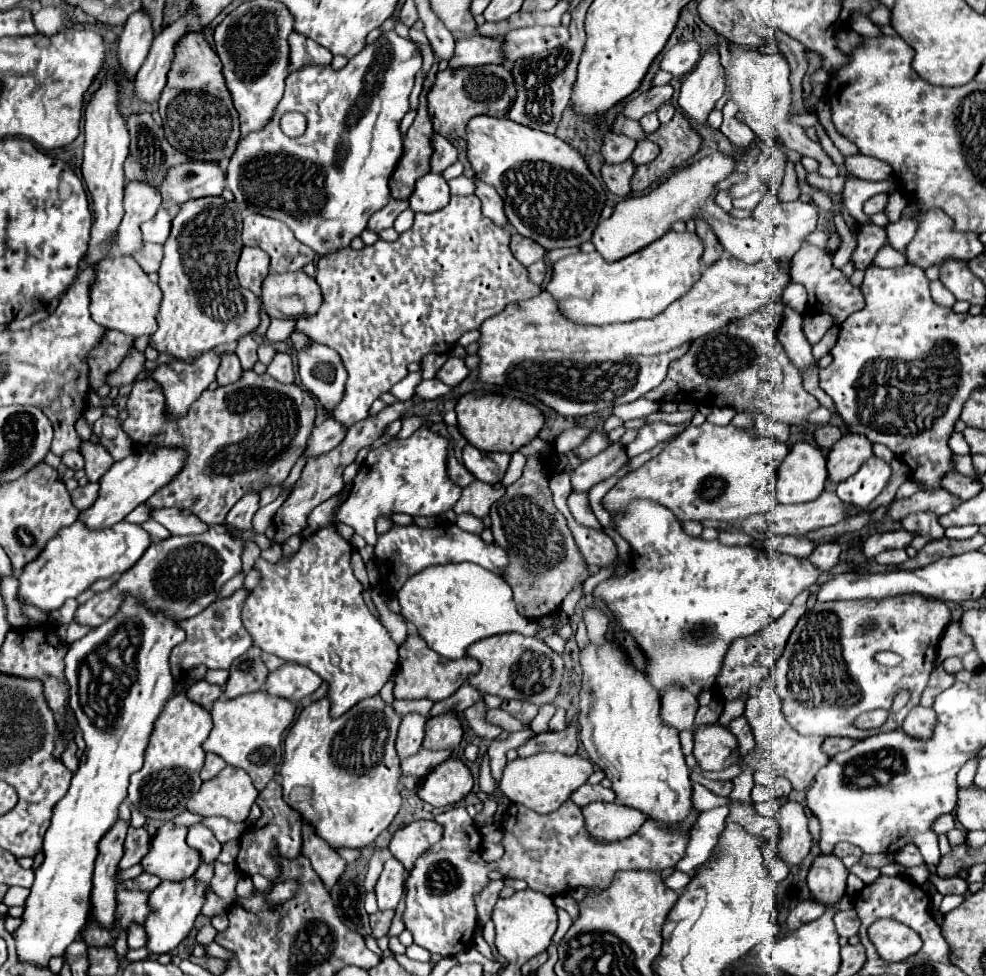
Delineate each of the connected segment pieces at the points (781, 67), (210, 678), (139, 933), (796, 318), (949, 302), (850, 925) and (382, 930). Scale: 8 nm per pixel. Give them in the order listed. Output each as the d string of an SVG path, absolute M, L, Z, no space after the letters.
M749 50L739 54L737 58L731 60L729 66L729 98L733 98L739 104L739 110L743 112L745 124L761 138L769 140L769 146L773 144L775 136L778 133L778 139L772 154L768 161L764 163L763 168L759 168L759 178L768 185L767 194L761 198L761 202L753 210L753 218L763 218L769 214L769 210L779 204L779 190L783 182L785 162L787 161L787 152L795 150L803 156L815 158L819 162L819 173L827 178L835 178L839 175L839 168L833 164L833 160L823 152L823 148L807 138L805 128L791 122L793 120L793 90L789 82L789 64L787 60L779 54L763 54L757 50Z
M209 670L207 676L205 676L205 680L209 684L217 684L217 686L225 686L227 678L229 678L229 672L227 670Z
M132 923L129 927L127 945L131 949L139 949L145 947L145 944L147 943L147 935L145 934L145 931L139 929L144 928L136 923Z
M785 306L785 310L787 310L787 318L783 318L783 326L779 328L779 342L787 350L791 362L799 370L805 370L815 360L811 356L811 344L803 334L803 314L793 310L791 306Z
M939 280L931 282L931 296L937 304L943 304L943 306L953 306L955 304L955 296Z
M849 908L849 910L841 910L835 914L835 928L837 928L837 934L839 936L855 936L857 930L859 930L859 916L855 914L855 908Z
M383 910L383 912L375 912L369 916L369 924L371 924L371 934L373 938L381 938L387 936L391 920L393 920L395 910Z

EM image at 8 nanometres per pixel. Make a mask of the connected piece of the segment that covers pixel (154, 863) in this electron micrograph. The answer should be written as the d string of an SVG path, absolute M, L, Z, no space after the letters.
M165 822L151 840L151 848L141 862L143 870L171 882L191 878L201 864L201 856L191 846L187 846L185 836L187 828Z

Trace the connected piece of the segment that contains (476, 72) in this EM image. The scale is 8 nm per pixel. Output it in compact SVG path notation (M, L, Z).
M487 64L459 70L447 68L437 74L437 80L427 94L427 106L433 118L433 128L445 138L465 138L467 122L473 116L485 114L493 118L505 118L513 102L515 102L515 80L511 78L511 70L503 64Z

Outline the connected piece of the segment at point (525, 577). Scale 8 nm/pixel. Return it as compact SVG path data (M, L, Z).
M527 458L523 476L507 486L505 494L491 506L489 516L495 542L503 546L511 558L511 566L507 566L501 576L511 586L521 616L537 620L557 612L573 584L589 578L567 522L553 506L547 484L547 466L541 458Z

